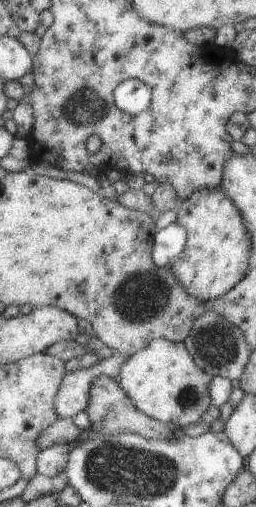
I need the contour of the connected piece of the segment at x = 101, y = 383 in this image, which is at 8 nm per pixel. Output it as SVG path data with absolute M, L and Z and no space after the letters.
M103 375L93 380L91 390L89 390L89 404L86 411L90 421L89 428L96 430L99 434L118 435L129 432L129 434L139 434L147 440L155 440L155 438L175 440L175 438L181 438L184 435L180 426L165 424L143 414L119 386L119 383L110 376Z

